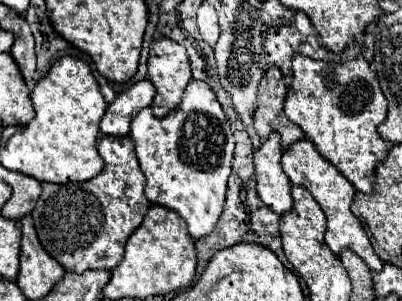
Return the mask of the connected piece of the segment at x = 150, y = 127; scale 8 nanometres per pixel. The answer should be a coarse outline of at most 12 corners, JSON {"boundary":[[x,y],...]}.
{"boundary":[[191,79],[177,107],[145,107],[131,137],[147,199],[189,235],[215,229],[235,139],[215,93]]}

